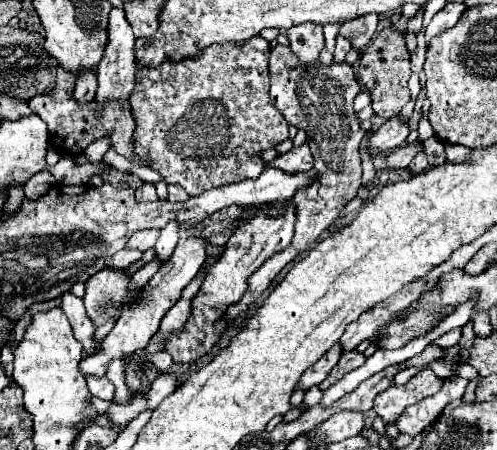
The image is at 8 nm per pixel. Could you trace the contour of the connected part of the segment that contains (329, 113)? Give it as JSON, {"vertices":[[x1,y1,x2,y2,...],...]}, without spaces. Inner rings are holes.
{"vertices":[[277,44,271,50,269,78,271,78,271,102,279,108,279,112,283,114,289,126,307,132,307,144,313,152,313,168,317,172,317,180,305,188,299,188,293,196,293,204,297,210,297,224,289,248,273,254,249,278,249,288,245,296,237,304,233,304,227,312,229,320,243,314,255,302,255,296,265,292,271,286,273,278,291,260,305,254,319,238,323,238,323,234,335,222,335,218,345,208,345,204,357,196,357,190,361,186,359,144,365,136,365,130,361,128,361,120,353,110,353,100,361,92,353,66,347,62,321,64,321,60,315,60,311,64,301,64,289,46]]}

